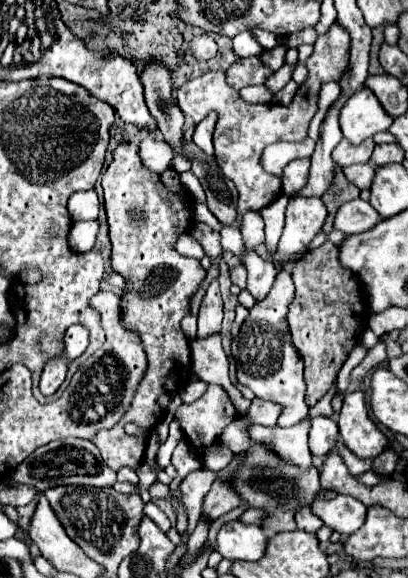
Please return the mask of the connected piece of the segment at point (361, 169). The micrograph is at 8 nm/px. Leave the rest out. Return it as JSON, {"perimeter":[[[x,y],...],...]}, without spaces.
{"perimeter":[[[353,164],[343,168],[343,174],[349,182],[353,182],[357,188],[369,188],[373,180],[373,166],[371,164]]]}

